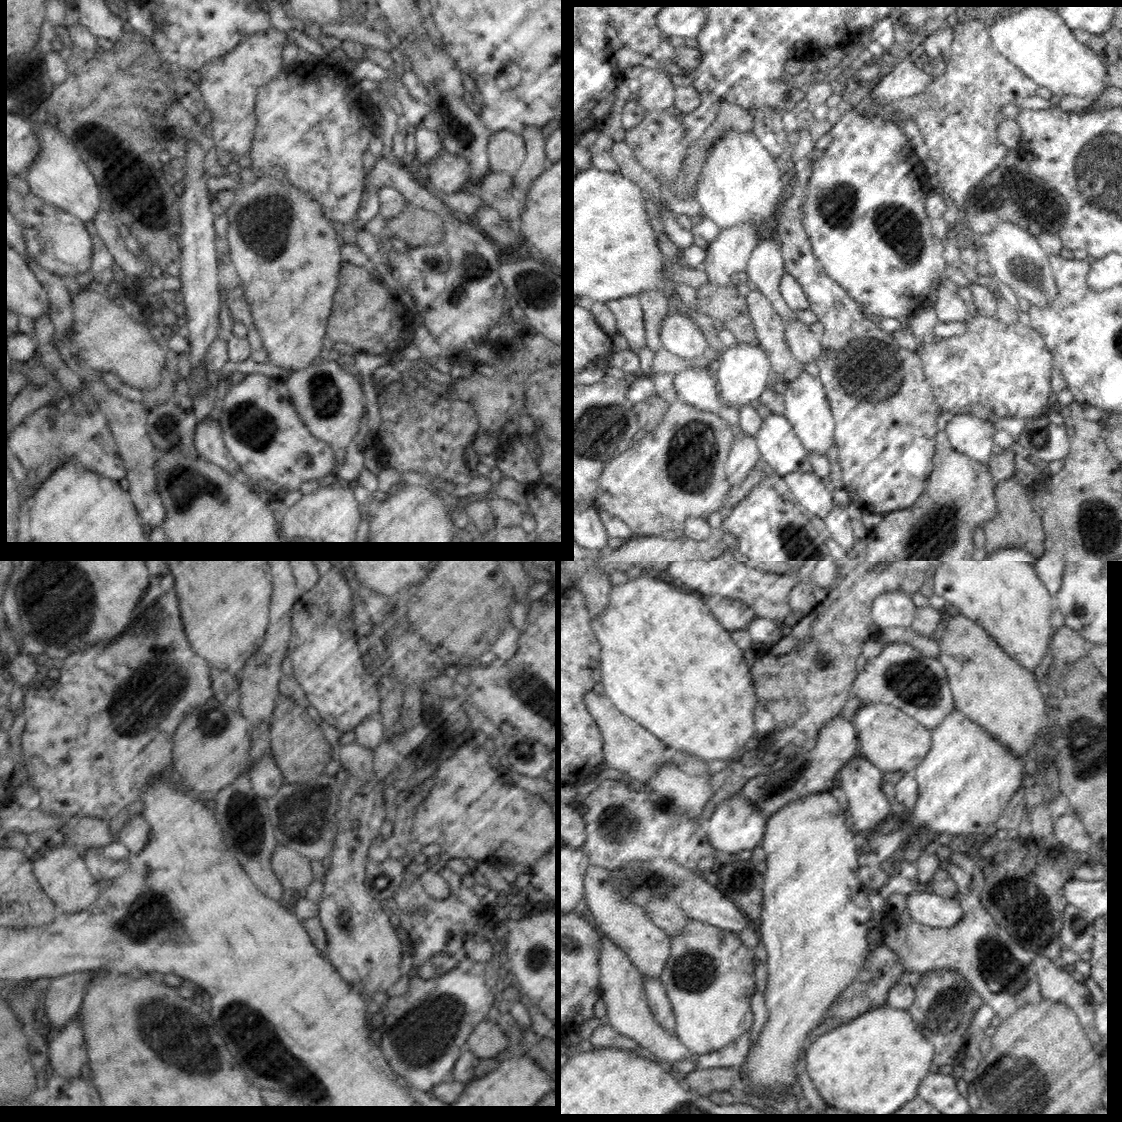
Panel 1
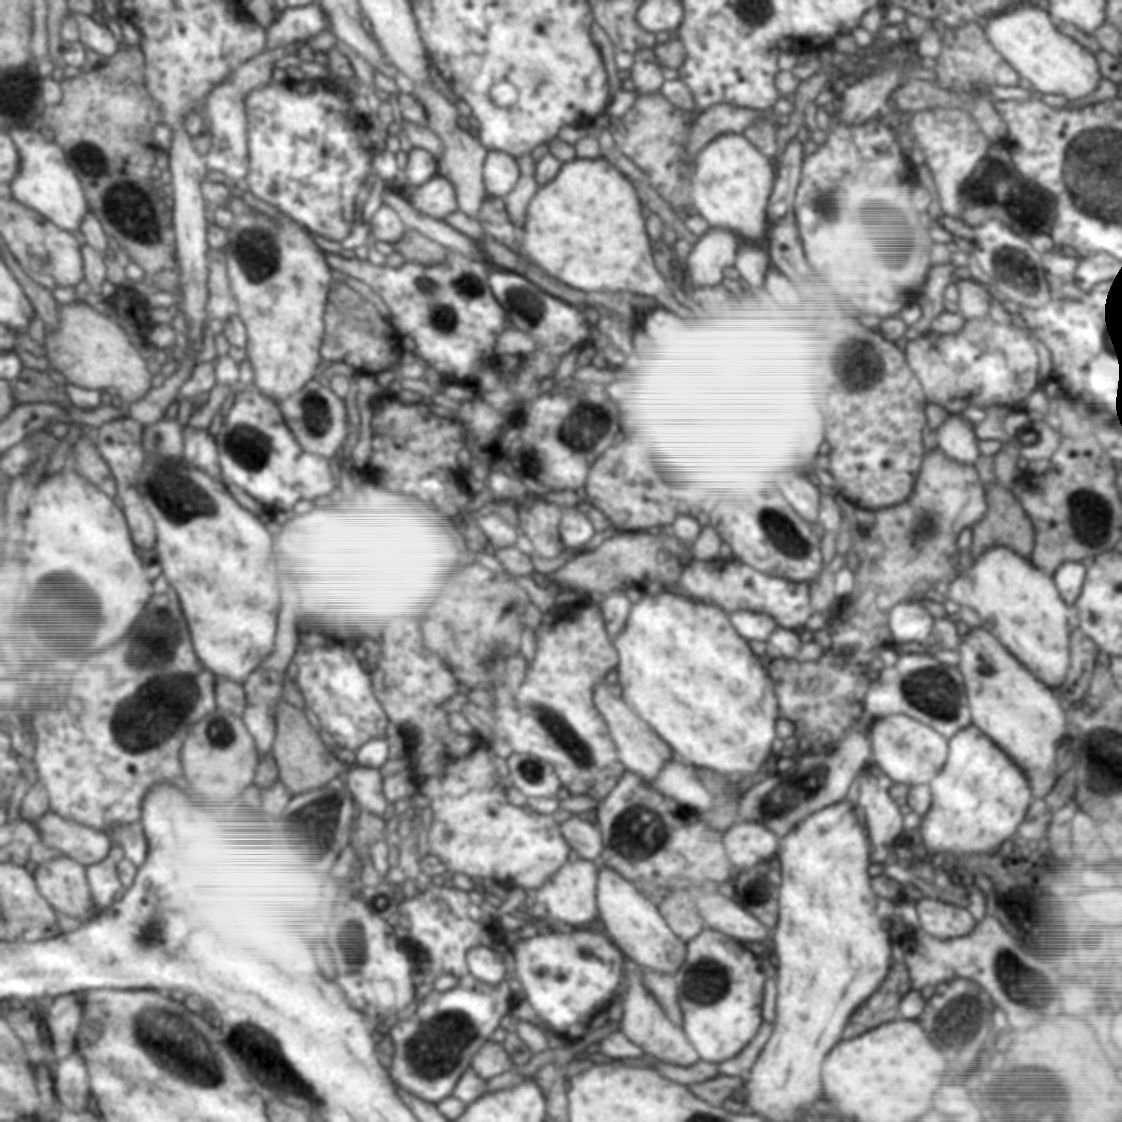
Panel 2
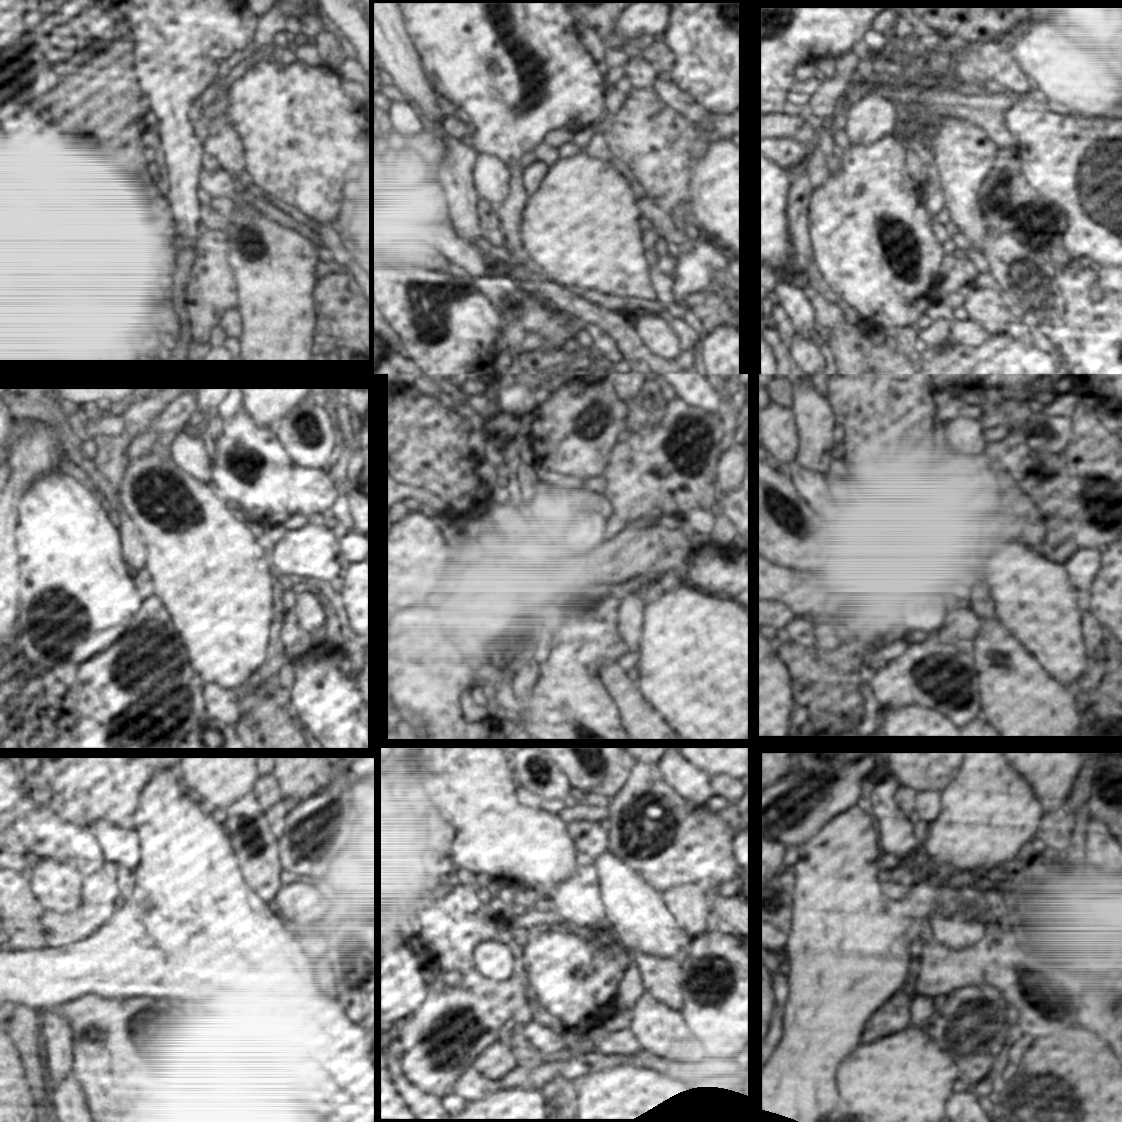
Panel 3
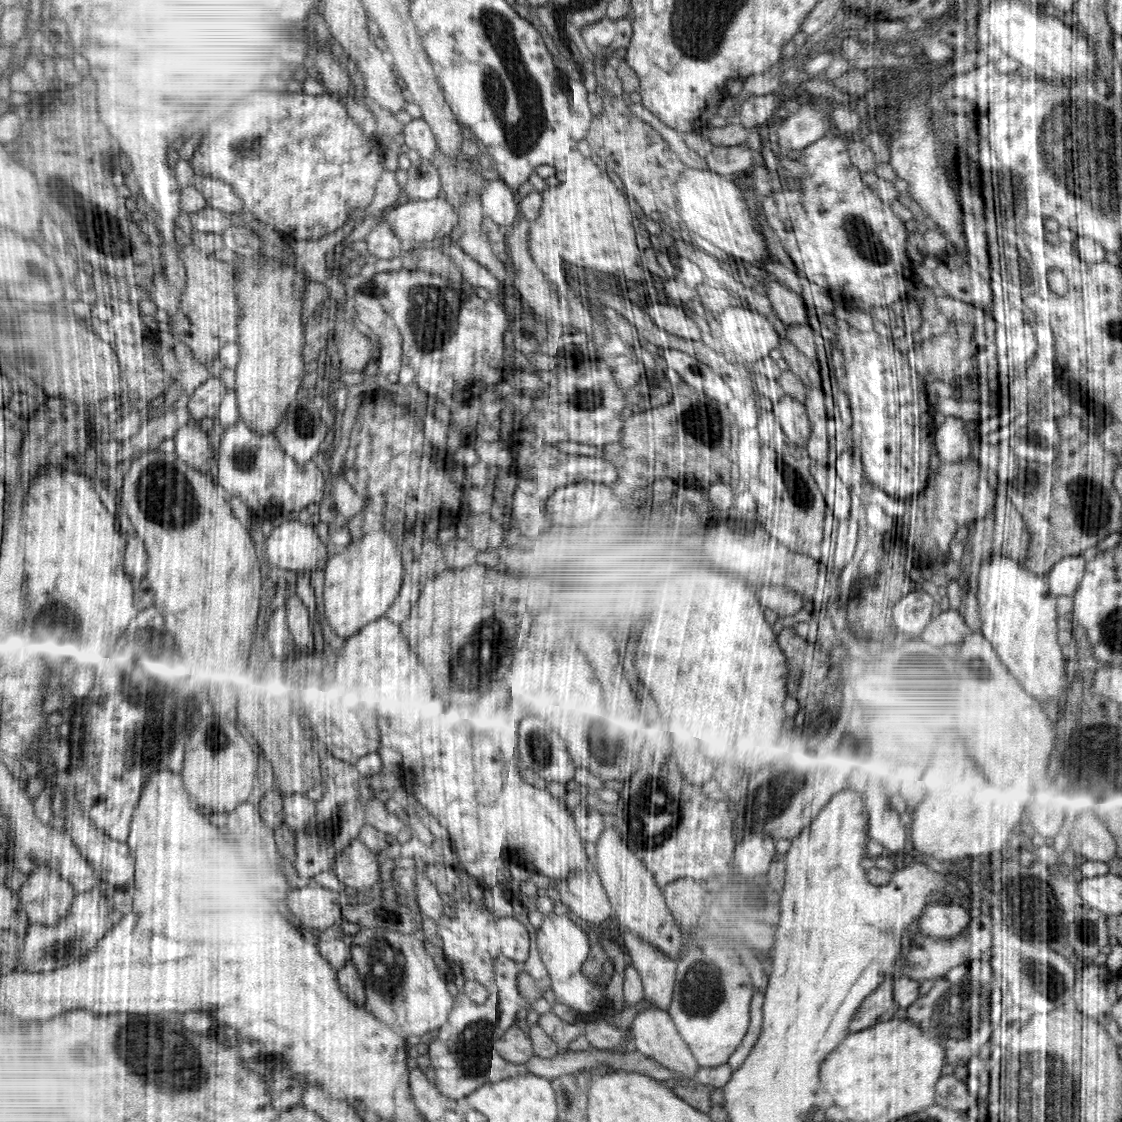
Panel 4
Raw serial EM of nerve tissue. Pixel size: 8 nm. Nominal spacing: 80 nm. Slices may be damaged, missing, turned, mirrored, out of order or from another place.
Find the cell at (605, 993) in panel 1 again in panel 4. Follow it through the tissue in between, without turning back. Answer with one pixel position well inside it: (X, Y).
(653, 1033)

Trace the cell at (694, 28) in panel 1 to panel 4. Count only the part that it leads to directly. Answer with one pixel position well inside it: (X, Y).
(601, 40)

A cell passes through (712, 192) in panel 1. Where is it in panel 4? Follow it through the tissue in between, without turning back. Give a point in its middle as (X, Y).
(713, 212)

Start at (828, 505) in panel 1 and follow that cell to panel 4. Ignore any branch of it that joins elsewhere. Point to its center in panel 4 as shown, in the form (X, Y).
(832, 491)

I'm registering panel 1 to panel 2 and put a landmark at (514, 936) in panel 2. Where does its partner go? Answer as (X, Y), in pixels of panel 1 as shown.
(508, 919)

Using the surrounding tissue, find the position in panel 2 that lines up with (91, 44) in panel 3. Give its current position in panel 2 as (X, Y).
(96, 58)

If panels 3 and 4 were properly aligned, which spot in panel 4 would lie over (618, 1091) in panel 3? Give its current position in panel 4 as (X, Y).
(619, 1091)

